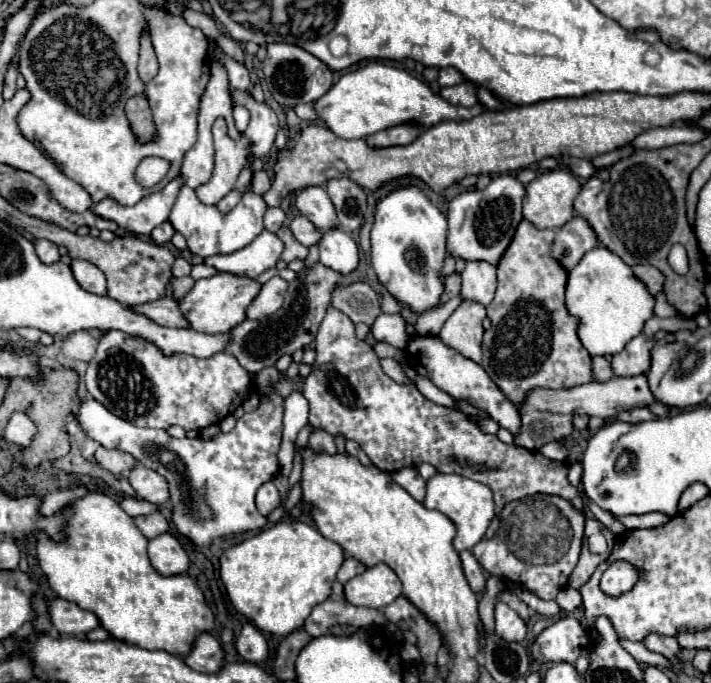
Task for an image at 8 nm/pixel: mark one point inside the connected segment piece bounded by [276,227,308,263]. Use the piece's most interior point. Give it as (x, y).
(293, 250)

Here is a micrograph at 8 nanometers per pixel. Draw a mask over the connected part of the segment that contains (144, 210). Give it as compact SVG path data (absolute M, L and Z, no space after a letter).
M178 175L164 189L144 197L142 201L138 201L132 207L120 205L114 199L106 197L92 207L92 213L102 219L110 219L110 221L118 223L122 229L126 229L130 233L148 235L154 227L168 221L170 209L178 197L178 191L182 185L184 185L184 179Z

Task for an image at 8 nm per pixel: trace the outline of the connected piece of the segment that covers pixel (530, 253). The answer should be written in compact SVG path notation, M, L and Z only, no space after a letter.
M520 221L512 243L498 263L496 297L486 307L494 327L494 341L484 347L480 365L516 407L536 387L572 389L592 381L590 353L576 335L576 317L564 307L568 273L550 257L552 239L552 229L536 229L528 221Z

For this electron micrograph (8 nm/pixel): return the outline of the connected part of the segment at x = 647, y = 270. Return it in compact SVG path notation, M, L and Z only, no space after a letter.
M644 265L634 267L634 275L636 275L636 279L640 279L646 285L650 295L656 295L662 291L664 275L660 275L660 271L656 271L656 267L644 267Z

